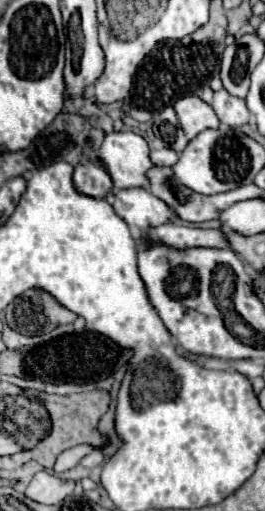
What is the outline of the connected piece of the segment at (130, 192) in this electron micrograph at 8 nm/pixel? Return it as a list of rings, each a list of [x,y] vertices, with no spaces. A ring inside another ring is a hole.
[[[143,187],[117,191],[113,209],[129,227],[137,227],[141,233],[149,227],[159,227],[163,221],[171,221],[175,217],[175,211],[165,201]]]

